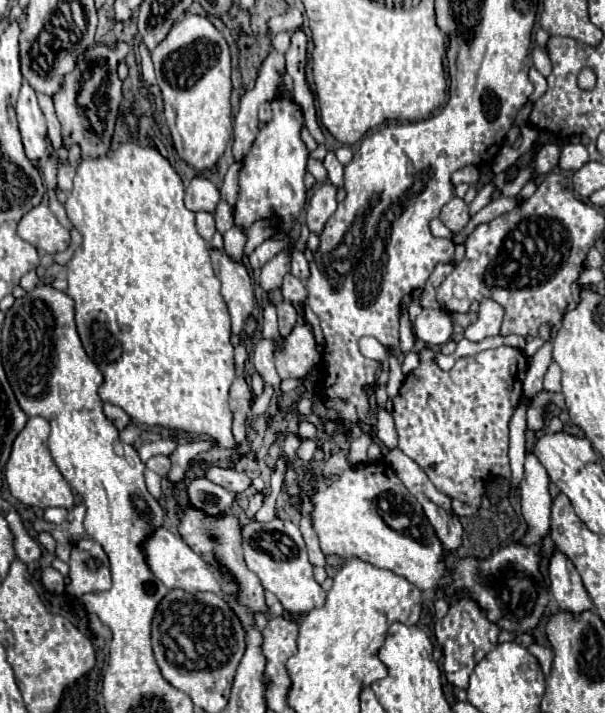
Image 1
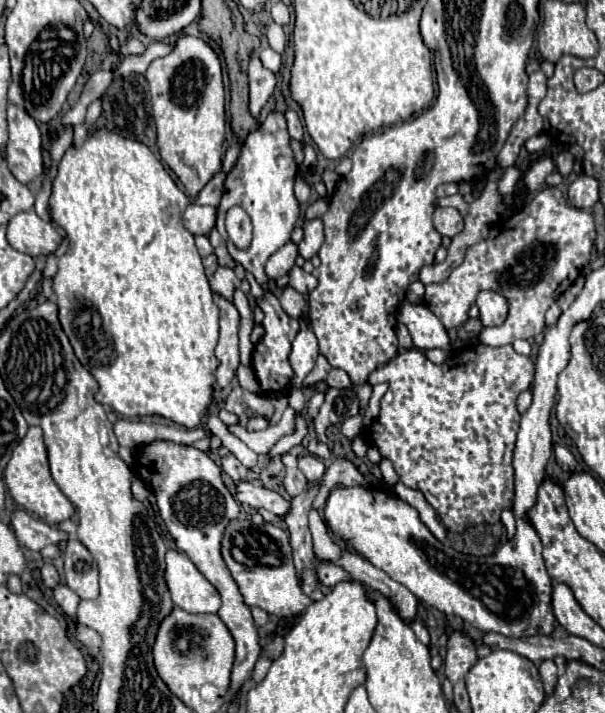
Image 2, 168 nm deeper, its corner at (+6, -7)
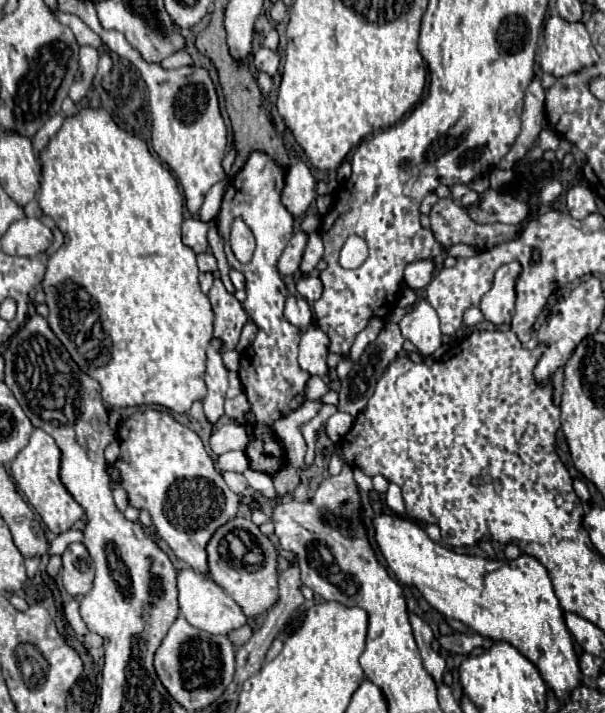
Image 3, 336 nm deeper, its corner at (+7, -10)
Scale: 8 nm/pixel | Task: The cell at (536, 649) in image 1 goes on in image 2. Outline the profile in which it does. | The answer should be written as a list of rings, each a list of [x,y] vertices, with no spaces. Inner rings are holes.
[[[543,660],[539,666],[539,676],[545,688],[545,694],[549,696],[555,690],[555,680],[557,680],[557,666],[553,660]]]

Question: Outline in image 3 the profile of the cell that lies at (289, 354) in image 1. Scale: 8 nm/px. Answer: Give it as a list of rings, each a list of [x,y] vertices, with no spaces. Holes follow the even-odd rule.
[[[308,327],[302,333],[302,341],[300,341],[300,355],[298,355],[298,363],[304,371],[308,371],[310,375],[328,375],[328,347],[330,347],[330,339],[328,335],[318,329],[318,327]]]

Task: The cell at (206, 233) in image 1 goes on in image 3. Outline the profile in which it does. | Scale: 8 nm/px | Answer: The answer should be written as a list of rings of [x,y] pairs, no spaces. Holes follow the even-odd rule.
[[[206,253],[206,255],[198,255],[198,269],[202,273],[214,273],[216,271],[216,259],[212,253]]]

